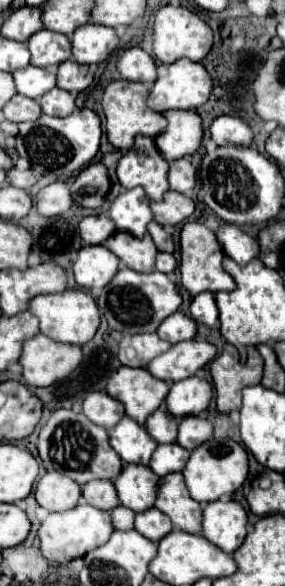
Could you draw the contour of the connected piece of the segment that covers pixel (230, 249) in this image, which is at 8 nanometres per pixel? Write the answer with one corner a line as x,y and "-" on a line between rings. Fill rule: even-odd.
225,226
217,230
217,238
225,250
225,254
229,258
233,258
237,264
247,264
253,258
257,258
257,240
251,238
249,234
245,234
241,228
237,226

